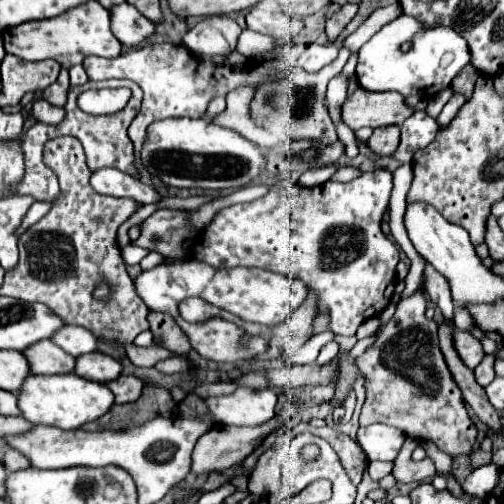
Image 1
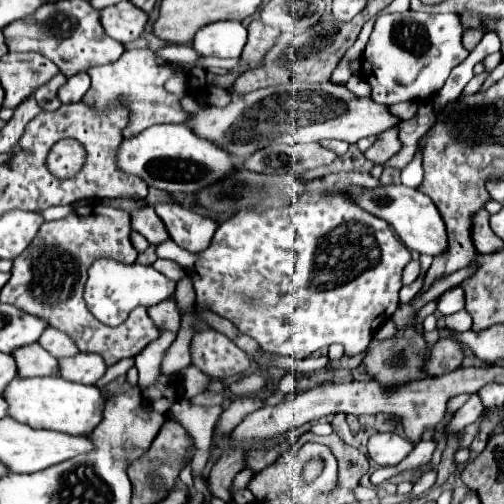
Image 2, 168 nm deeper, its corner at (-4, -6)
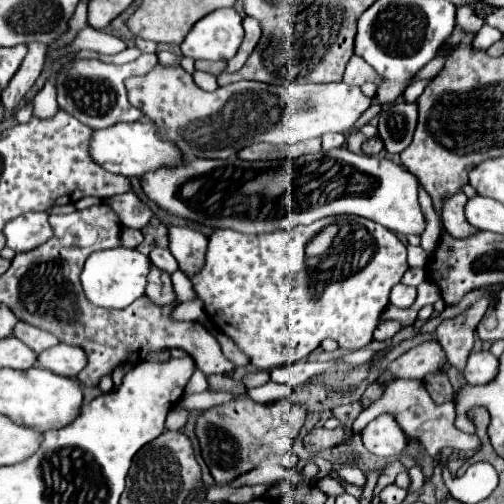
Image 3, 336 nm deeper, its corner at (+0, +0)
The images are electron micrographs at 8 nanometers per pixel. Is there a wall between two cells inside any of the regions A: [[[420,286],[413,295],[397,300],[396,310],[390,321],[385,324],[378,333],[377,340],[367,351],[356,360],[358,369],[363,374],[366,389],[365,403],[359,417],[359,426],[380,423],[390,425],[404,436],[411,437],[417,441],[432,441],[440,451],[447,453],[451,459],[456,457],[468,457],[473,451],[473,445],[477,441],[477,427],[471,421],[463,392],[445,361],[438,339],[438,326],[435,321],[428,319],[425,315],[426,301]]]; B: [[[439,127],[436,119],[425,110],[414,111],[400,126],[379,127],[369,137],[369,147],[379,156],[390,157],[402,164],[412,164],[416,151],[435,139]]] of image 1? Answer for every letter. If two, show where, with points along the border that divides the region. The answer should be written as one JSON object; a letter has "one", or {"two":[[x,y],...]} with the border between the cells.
{"A":"one","B":{"two":[[400,126],[398,145],[387,155]]}}

